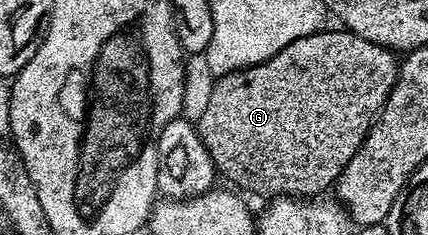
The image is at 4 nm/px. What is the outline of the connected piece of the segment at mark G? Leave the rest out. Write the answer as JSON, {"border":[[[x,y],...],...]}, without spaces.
{"border":[[[322,28],[311,36],[303,36],[291,44],[287,44],[287,48],[280,50],[274,58],[268,58],[266,62],[260,62],[254,66],[246,66],[243,70],[232,70],[229,74],[220,75],[214,81],[217,83],[214,84],[213,91],[210,92],[209,99],[206,100],[205,107],[201,110],[201,119],[196,120],[195,127],[197,134],[201,137],[207,152],[211,156],[213,165],[217,168],[218,175],[222,179],[224,177],[230,178],[234,182],[234,184],[232,183],[234,187],[242,186],[242,188],[237,188],[242,191],[254,190],[257,194],[269,194],[268,197],[270,199],[296,198],[298,200],[313,200],[334,189],[336,180],[343,172],[347,160],[351,160],[351,156],[355,156],[355,152],[363,144],[363,140],[373,124],[373,119],[381,113],[391,88],[397,82],[399,58],[394,51],[388,50],[385,46],[375,44],[371,40],[363,40],[363,36],[353,34],[347,29],[329,29]]]}

